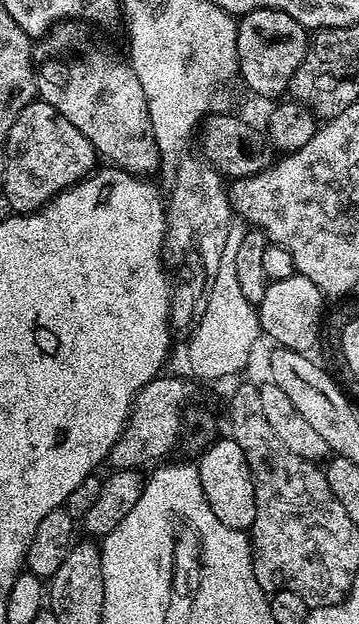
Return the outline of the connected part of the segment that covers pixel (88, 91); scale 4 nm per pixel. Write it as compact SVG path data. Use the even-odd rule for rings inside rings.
M80 21L58 23L33 46L32 58L35 63L36 89L39 98L43 102L54 105L54 109L58 109L58 113L62 113L62 117L66 117L66 121L70 121L70 125L74 125L74 129L78 129L82 133L82 137L86 137L86 141L90 141L90 145L94 145L96 154L101 160L107 161L111 166L121 167L124 171L129 171L132 175L139 175L141 177L155 176L160 170L160 154L158 153L158 145L154 141L154 129L150 129L150 109L146 109L146 93L142 93L142 85L134 73L131 62L125 61L123 58L121 58L122 60L116 59L115 53L106 44L99 43L87 29L89 30Z

